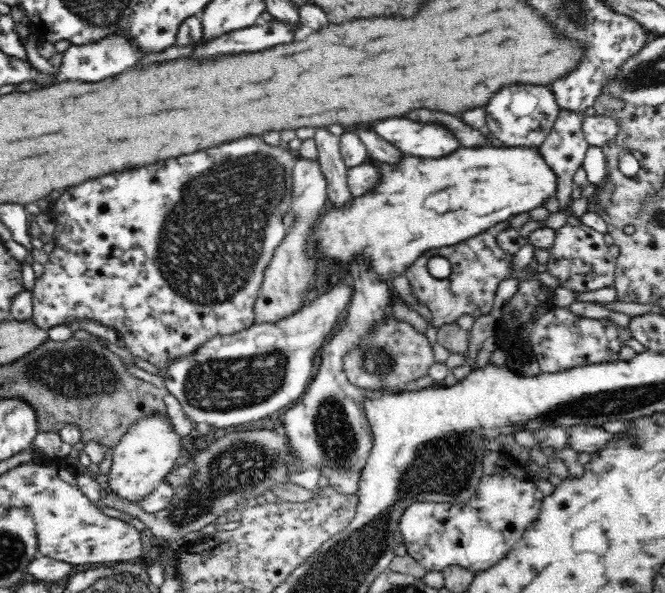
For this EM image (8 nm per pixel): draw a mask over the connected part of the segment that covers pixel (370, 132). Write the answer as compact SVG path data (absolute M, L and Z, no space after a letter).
M372 124L358 125L350 129L365 144L372 162L395 165L404 155L391 142L377 135L376 131L372 129Z

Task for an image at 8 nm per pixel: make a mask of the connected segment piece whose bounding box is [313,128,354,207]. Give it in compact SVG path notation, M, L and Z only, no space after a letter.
M316 128L315 140L318 161L320 163L324 177L326 177L327 198L332 206L344 207L353 198L353 194L348 190L347 170L339 147L339 138L328 132L326 128Z

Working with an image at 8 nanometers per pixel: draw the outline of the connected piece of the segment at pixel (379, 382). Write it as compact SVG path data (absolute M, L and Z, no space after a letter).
M392 309L384 320L374 324L370 334L354 350L344 354L343 368L347 379L355 387L373 393L402 393L408 382L428 376L428 370L434 363L433 350L426 336L399 319Z

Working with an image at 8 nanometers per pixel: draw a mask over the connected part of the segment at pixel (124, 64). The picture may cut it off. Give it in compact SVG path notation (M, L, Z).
M124 35L104 36L98 42L80 46L72 44L62 53L62 62L56 82L98 82L98 80L112 78L112 76L134 67L138 59L147 54L148 52L143 52L139 46L133 44L133 40L129 40Z

